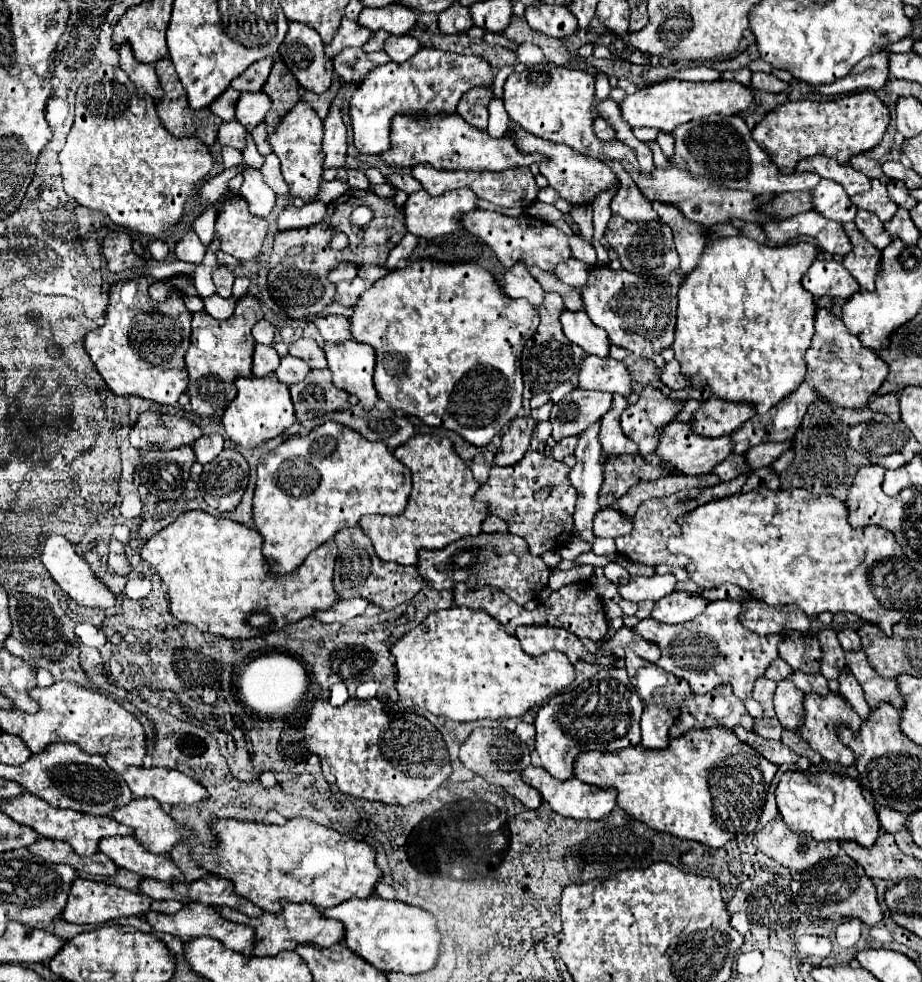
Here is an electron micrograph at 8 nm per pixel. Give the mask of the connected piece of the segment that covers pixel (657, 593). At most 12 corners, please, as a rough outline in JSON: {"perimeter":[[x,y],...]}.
{"perimeter":[[673,575],[631,577],[619,585],[629,601],[659,601],[673,593]]}

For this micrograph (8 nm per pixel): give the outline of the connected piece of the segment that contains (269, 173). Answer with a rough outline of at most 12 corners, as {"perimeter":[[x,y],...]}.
{"perimeter":[[275,153],[265,157],[261,173],[277,197],[289,189]]}

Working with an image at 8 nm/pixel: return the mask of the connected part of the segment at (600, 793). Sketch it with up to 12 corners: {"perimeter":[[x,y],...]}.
{"perimeter":[[529,765],[521,773],[555,813],[603,819],[615,789],[551,777]]}

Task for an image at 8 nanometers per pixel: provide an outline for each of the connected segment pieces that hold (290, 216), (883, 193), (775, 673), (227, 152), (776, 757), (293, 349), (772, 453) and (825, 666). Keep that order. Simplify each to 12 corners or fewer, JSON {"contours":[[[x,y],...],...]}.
{"contours":[[[320,200],[279,215],[279,231],[311,227],[326,216]],[[879,179],[871,181],[867,193],[853,195],[851,201],[875,213],[883,223],[893,219],[897,203]],[[783,659],[769,665],[765,677],[779,683],[791,669]],[[223,147],[223,165],[241,167],[243,153]],[[735,727],[733,733],[775,765],[793,761],[791,749]],[[313,339],[289,343],[289,355],[311,369],[327,367],[325,353]],[[793,441],[755,445],[745,453],[751,469],[769,467]],[[831,629],[817,633],[823,661],[821,675],[839,681],[849,671],[845,651]]]}

